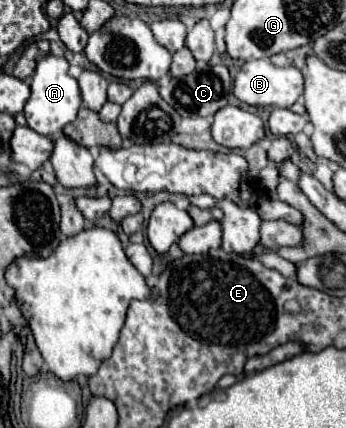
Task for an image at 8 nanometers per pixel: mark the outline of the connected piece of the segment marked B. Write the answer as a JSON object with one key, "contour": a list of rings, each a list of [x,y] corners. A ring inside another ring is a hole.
{"contour":[[[270,59],[246,61],[234,79],[234,95],[248,105],[270,105],[270,107],[292,107],[304,91],[304,79],[300,69],[294,65],[276,67]]]}

